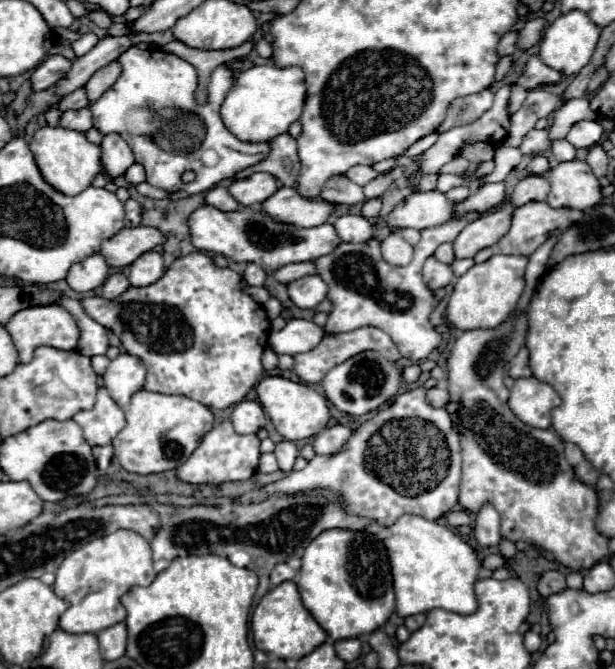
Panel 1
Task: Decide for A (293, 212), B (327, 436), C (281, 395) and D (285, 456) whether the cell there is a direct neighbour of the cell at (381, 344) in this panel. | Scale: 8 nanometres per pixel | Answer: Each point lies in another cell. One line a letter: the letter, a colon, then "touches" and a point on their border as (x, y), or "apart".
A: apart
B: apart
C: touches (307, 383)
D: apart

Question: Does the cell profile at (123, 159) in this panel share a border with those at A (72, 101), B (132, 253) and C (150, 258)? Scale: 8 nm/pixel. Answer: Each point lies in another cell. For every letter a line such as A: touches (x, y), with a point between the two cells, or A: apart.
A: apart
B: apart
C: apart

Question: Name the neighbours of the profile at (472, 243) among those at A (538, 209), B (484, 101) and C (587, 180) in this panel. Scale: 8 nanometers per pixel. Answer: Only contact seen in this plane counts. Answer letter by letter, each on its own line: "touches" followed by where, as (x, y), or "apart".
A: touches (507, 230)
B: apart
C: apart

